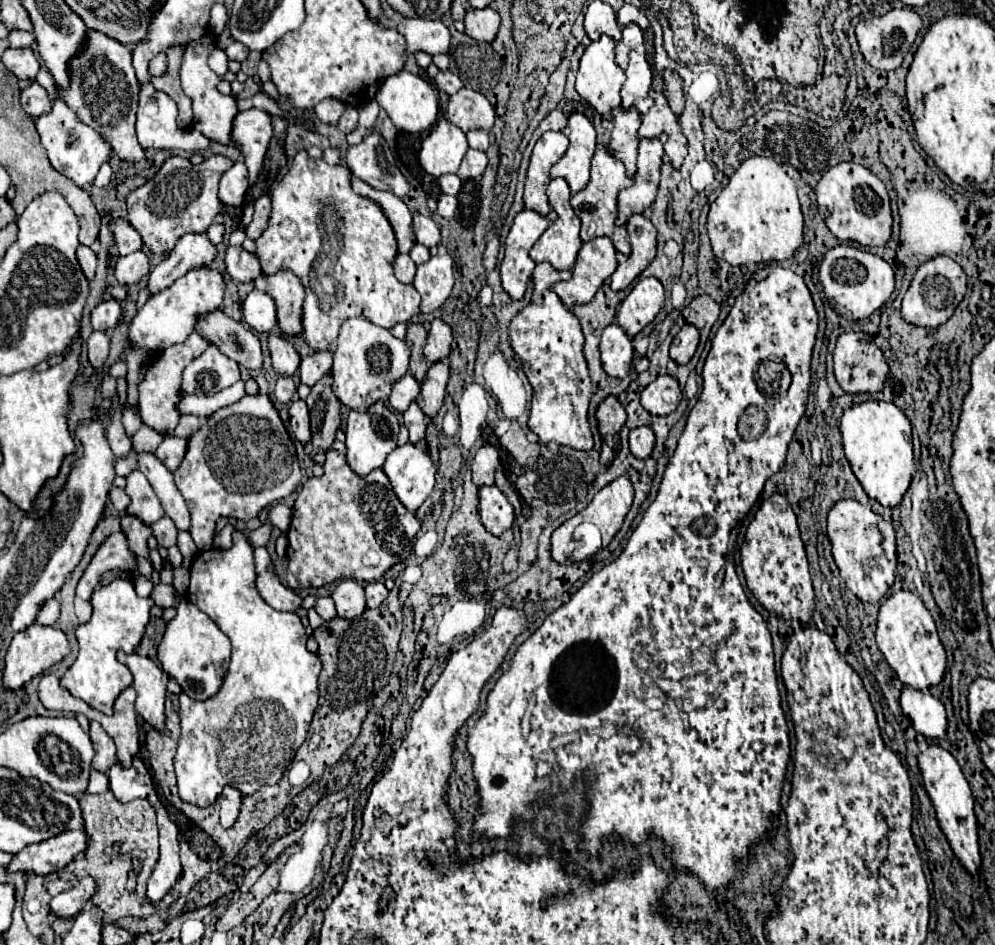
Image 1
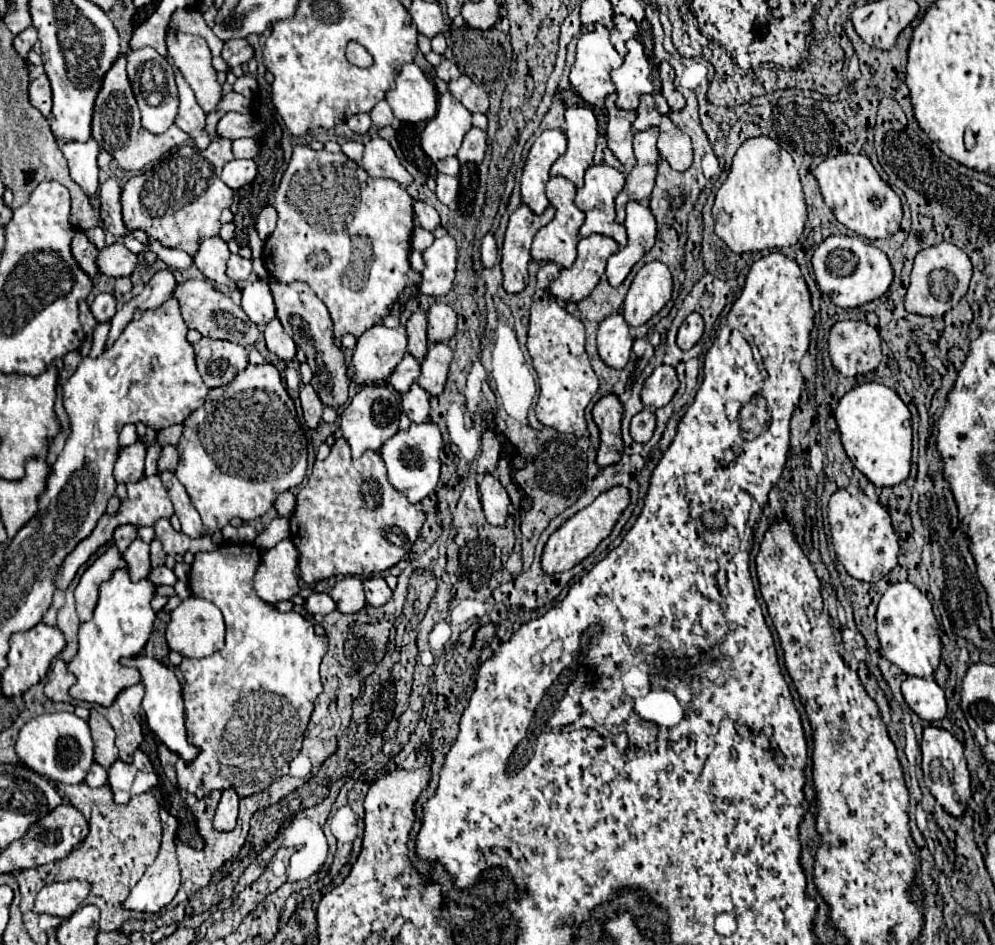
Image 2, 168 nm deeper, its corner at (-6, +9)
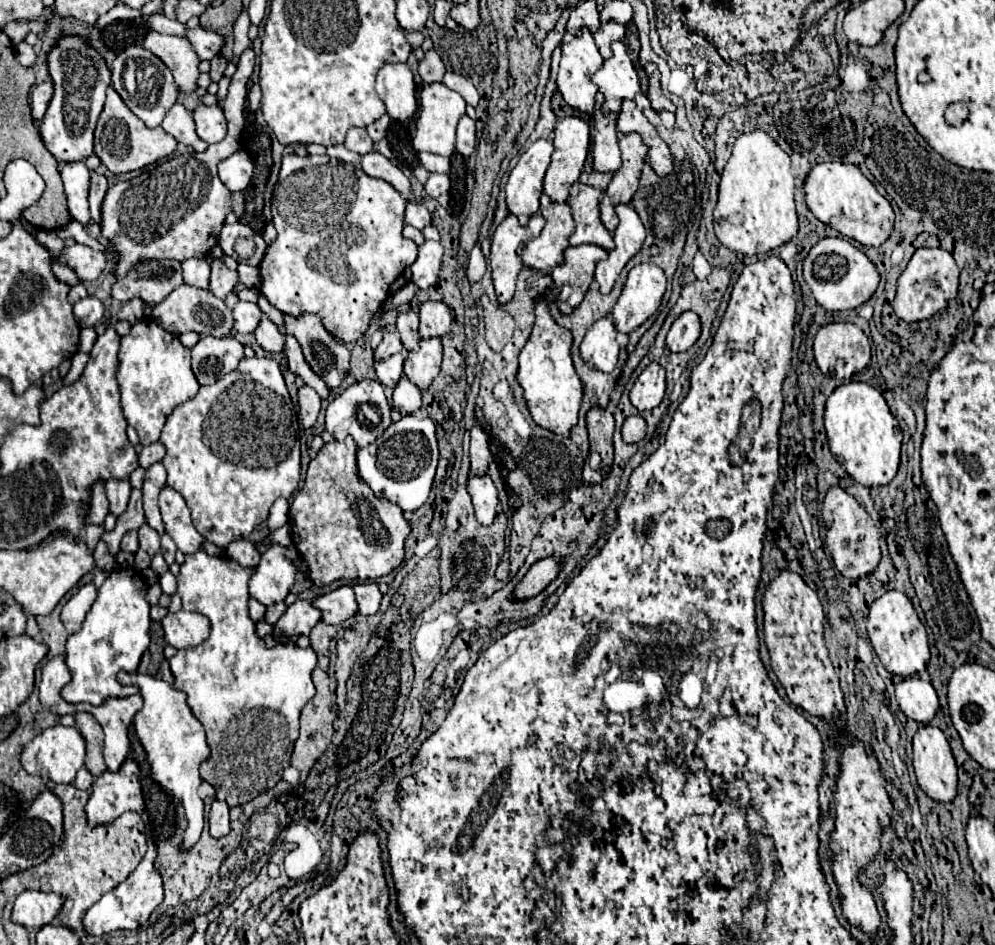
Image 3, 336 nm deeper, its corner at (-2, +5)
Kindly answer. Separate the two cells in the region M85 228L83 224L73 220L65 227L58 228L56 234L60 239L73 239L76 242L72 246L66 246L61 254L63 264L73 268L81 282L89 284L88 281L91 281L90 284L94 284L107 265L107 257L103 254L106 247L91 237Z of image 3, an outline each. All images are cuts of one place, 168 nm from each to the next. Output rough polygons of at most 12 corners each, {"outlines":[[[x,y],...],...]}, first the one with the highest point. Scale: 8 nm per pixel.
{"outlines":[[[76,220],[56,230],[60,239],[73,239],[101,252],[106,247],[85,231]],[[66,246],[61,259],[76,277],[94,284],[107,265],[103,252]]]}

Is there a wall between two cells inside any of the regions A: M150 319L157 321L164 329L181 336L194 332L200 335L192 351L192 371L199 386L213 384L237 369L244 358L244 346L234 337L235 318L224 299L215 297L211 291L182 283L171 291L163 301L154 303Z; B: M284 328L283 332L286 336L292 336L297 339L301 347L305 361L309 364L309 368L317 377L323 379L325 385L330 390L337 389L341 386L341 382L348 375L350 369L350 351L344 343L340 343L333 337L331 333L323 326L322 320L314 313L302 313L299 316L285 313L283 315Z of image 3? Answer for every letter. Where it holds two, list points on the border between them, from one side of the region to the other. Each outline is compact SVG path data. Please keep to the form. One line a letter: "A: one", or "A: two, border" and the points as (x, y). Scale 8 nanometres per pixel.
A: two, border (200, 336), (217, 336), (233, 336)
B: one

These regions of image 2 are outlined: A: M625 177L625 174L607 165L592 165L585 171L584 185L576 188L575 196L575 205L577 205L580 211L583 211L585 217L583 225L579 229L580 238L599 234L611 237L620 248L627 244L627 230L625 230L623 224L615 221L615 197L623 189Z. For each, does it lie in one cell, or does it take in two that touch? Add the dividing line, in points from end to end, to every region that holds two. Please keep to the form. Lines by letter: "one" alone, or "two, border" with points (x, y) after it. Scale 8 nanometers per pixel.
A: one

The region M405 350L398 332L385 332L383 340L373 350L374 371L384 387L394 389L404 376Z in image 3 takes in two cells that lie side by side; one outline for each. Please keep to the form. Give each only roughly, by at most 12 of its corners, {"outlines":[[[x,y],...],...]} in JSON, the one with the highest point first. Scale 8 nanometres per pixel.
{"outlines":[[[385,332],[373,350],[381,362],[405,350],[398,332]],[[405,353],[374,362],[377,380],[394,389],[404,376]]]}

